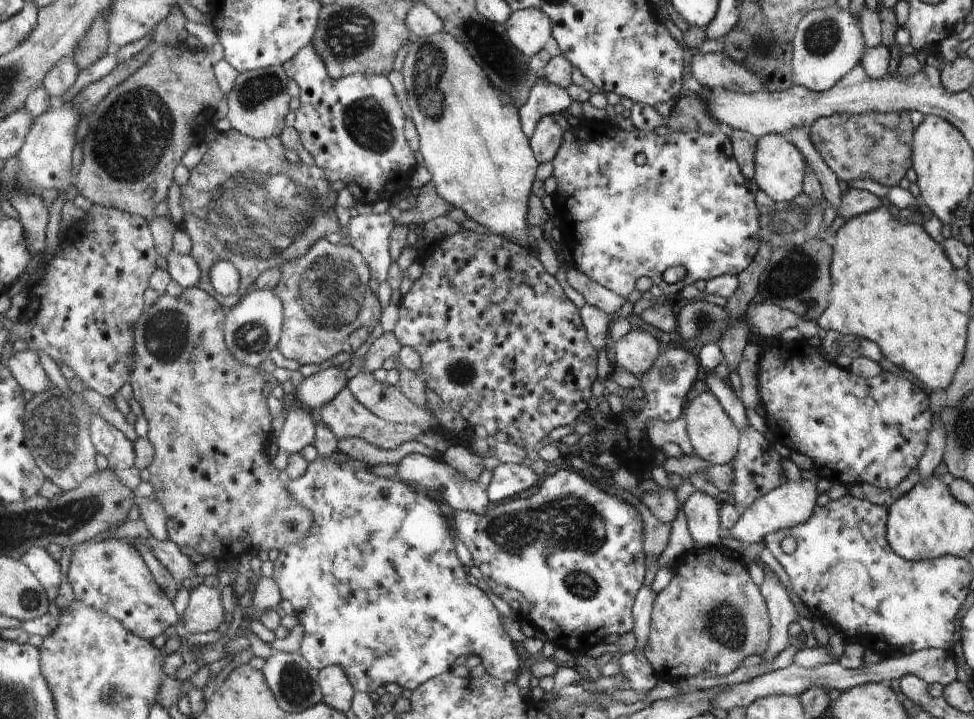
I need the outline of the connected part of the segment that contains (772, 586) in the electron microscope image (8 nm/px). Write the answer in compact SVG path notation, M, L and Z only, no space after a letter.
M764 571L764 583L761 585L761 590L769 605L772 633L770 634L769 648L760 658L764 663L771 663L778 657L778 654L790 646L788 626L792 622L802 622L802 616L798 614L794 602L790 600L788 592L782 588L776 574Z

